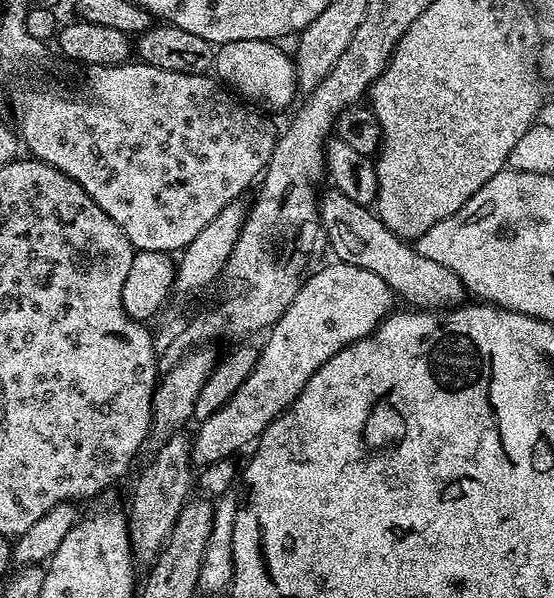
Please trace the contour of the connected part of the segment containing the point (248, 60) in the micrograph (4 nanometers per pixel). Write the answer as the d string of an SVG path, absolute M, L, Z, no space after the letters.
M252 39L220 44L215 53L214 72L246 102L266 112L285 108L298 92L296 64L272 40Z

